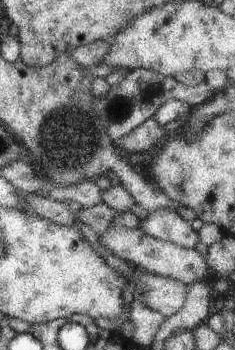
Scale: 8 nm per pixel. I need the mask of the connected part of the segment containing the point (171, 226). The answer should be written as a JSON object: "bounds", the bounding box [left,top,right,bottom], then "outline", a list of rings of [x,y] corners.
{"bounds":[139,207,199,248],"outline":[[[168,207],[159,208],[150,211],[150,214],[146,214],[144,220],[139,220],[139,228],[148,234],[148,236],[158,238],[163,241],[170,241],[172,244],[177,244],[182,248],[196,248],[199,241],[199,234],[192,228],[191,222],[184,220],[176,209],[171,209]]]}

